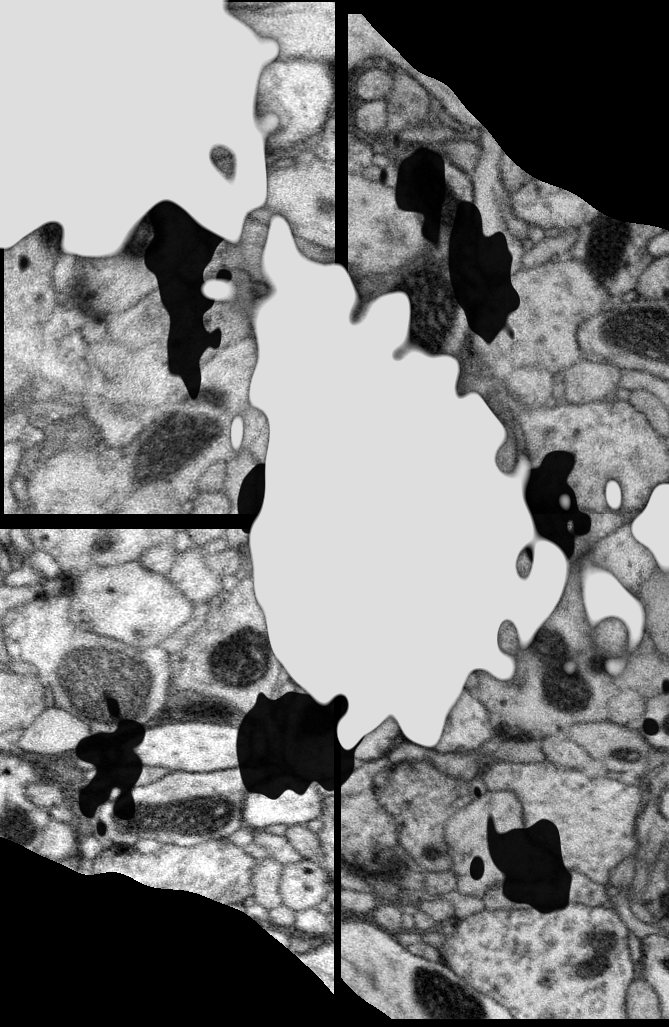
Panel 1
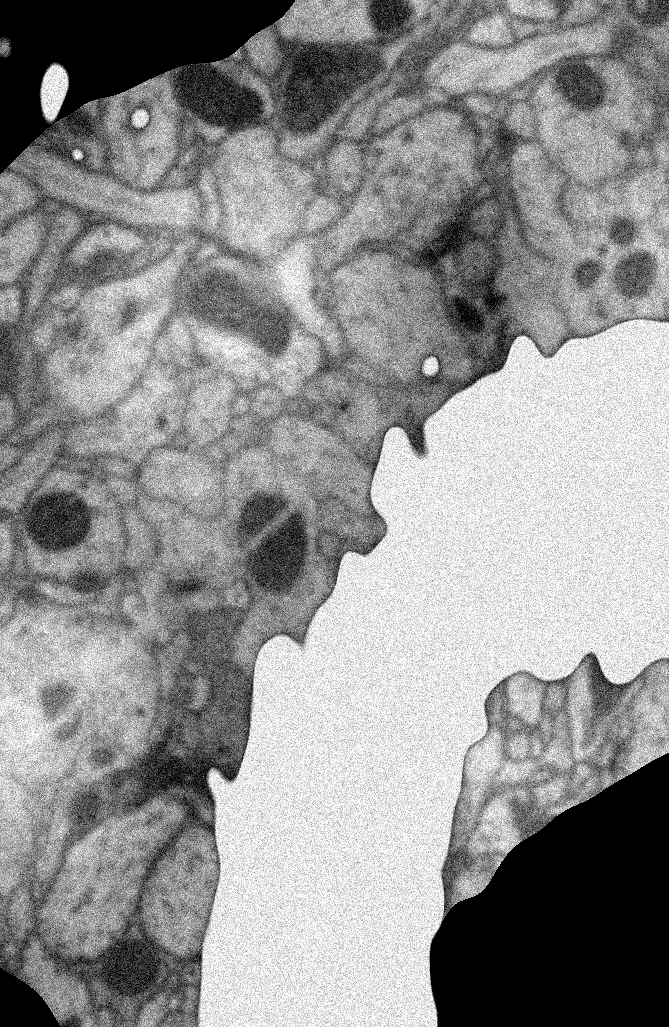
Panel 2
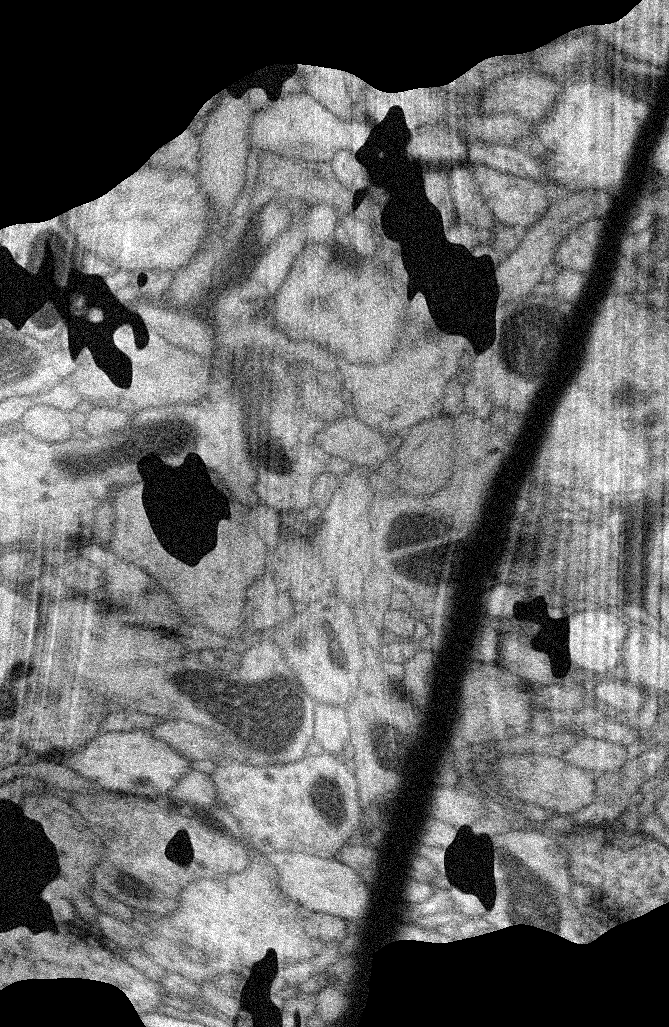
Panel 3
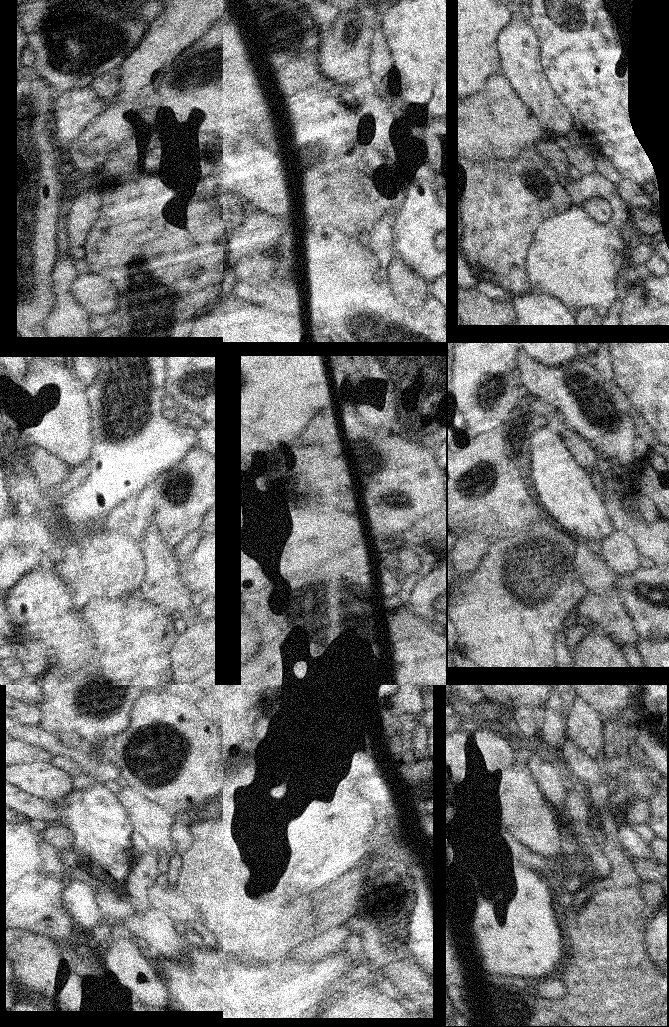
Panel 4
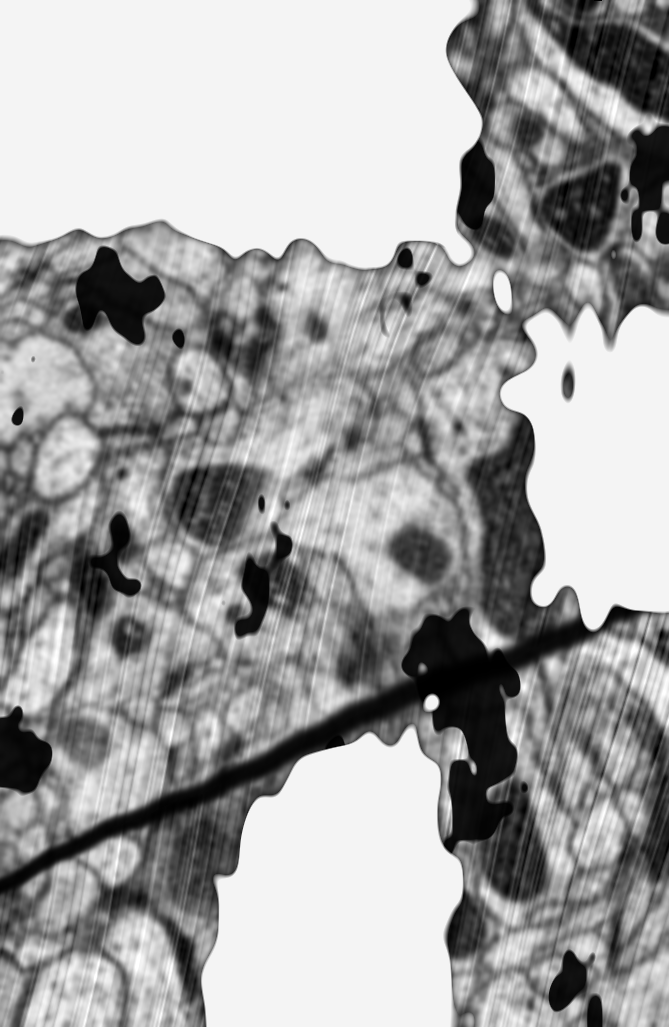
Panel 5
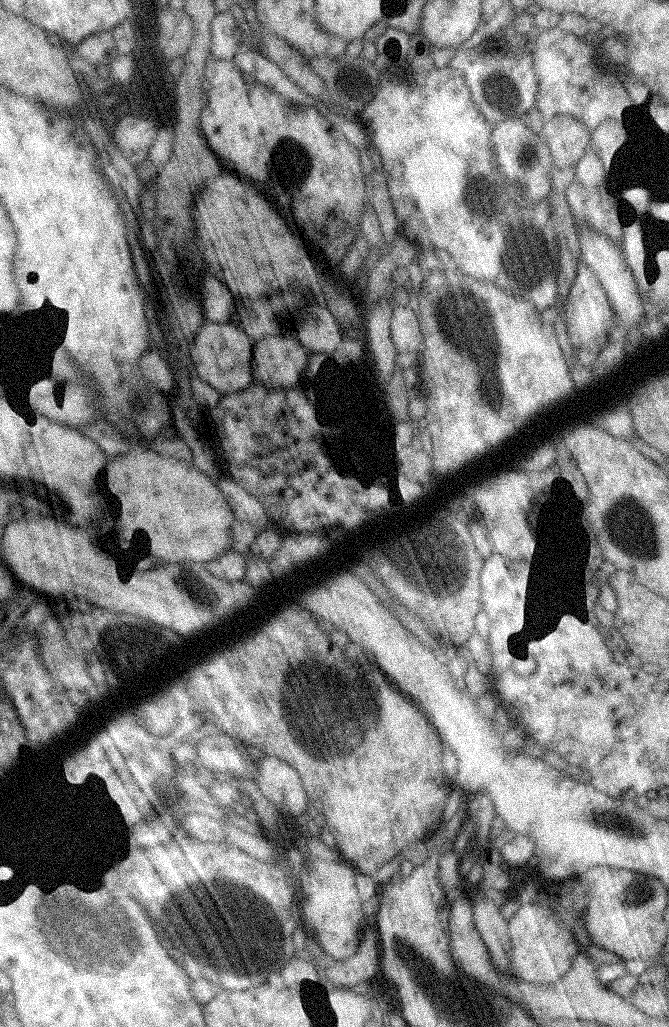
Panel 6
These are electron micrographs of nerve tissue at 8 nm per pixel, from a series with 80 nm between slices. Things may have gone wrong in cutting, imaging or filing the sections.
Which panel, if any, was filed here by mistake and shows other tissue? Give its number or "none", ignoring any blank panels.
6

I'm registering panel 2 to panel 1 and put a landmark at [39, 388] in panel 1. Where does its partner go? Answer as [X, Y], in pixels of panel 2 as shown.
[160, 648]

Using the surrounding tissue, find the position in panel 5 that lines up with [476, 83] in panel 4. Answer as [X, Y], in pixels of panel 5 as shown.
[147, 261]

